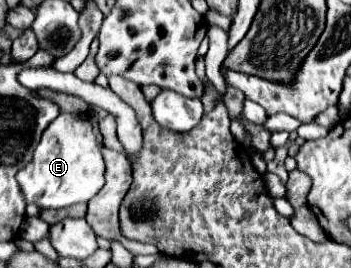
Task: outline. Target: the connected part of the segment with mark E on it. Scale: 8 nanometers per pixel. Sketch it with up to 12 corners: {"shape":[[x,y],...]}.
{"shape":[[60,114],[16,174],[26,202],[66,208],[104,186],[98,122]]}

